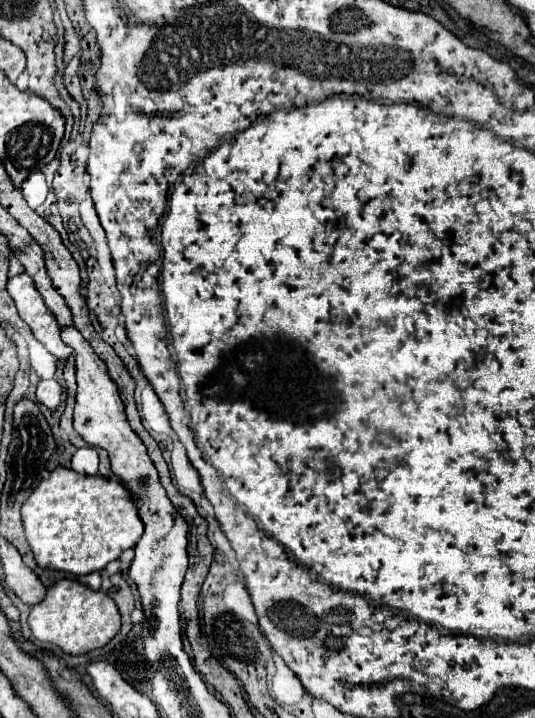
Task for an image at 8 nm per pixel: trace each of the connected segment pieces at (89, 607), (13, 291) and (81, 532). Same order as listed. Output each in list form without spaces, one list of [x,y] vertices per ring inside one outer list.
[[[62,578],[46,590],[42,602],[30,610],[30,632],[40,644],[58,646],[66,654],[84,654],[106,646],[120,630],[120,614],[112,598],[104,592],[94,592],[76,580]]]
[[[20,274],[8,280],[8,294],[14,298],[20,318],[30,326],[34,338],[58,360],[66,360],[72,354],[72,348],[66,346],[60,338],[60,328],[54,314],[46,308],[42,296],[38,294],[34,282],[28,274]]]
[[[56,468],[48,480],[42,480],[38,484],[38,488],[22,504],[22,522],[36,564],[40,568],[68,572],[74,576],[104,570],[106,564],[120,558],[126,548],[134,548],[144,530],[130,494],[122,484],[110,482],[102,476],[82,476],[68,468]]]

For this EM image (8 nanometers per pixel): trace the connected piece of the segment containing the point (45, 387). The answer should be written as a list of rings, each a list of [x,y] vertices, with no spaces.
[[[40,380],[38,390],[36,390],[38,400],[46,406],[46,408],[58,408],[60,406],[60,398],[62,398],[62,386],[56,380]]]

